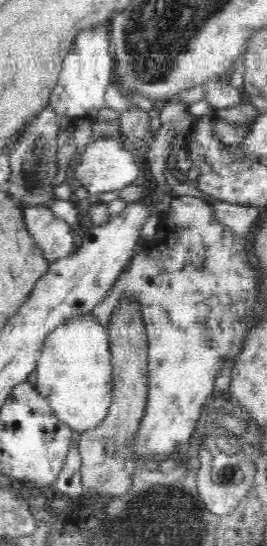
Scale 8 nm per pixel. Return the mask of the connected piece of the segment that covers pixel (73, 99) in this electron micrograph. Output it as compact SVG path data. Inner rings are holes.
M108 25L80 31L68 55L65 55L56 86L47 97L47 105L59 116L60 127L74 132L82 121L93 118L105 106L104 97L111 84L113 54Z

